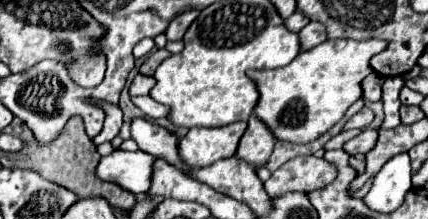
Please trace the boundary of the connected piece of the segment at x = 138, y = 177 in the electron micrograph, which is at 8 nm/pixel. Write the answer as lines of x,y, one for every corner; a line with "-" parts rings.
115,150
109,156
103,156
97,164
97,176
105,182
119,184
121,188
139,194
147,192
151,186
151,164
153,156
143,150
125,152

